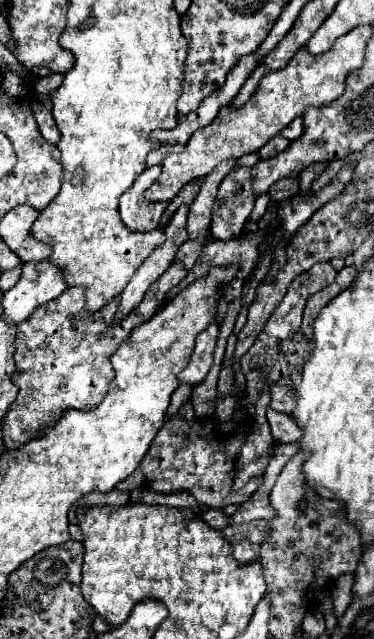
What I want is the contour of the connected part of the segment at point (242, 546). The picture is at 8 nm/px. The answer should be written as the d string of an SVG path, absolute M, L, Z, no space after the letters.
M240 540L234 544L234 556L236 556L236 560L240 560L244 564L258 558L258 554L254 552L254 546L248 544L248 540Z

